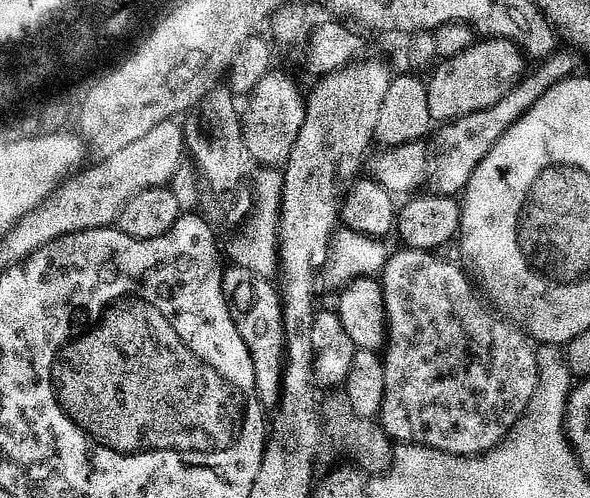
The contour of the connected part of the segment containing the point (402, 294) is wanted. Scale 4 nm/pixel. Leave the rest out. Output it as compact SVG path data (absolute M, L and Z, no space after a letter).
M404 248L399 251L396 253L393 251L389 255L388 264L382 270L384 301L388 311L388 343L386 355L383 357L386 370L386 398L382 402L378 420L397 445L416 444L419 448L433 448L451 456L469 458L491 454L497 451L524 423L524 418L534 402L534 394L538 394L540 371L538 370L537 345L533 343L523 328L517 328L511 320L493 311L489 301L478 291L471 275L459 263L458 265L451 264L450 261L443 260L443 255L435 252L419 252L413 248Z

